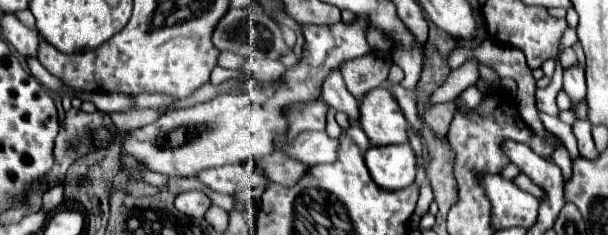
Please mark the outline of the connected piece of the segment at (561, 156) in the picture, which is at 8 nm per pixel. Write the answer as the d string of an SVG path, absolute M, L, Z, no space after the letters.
M561 145L561 147L557 147L557 153L553 153L553 163L561 167L563 181L567 183L567 181L571 179L571 167L573 167L573 163L571 163L571 159L569 159L569 153L567 153L567 149L565 149L563 145Z

